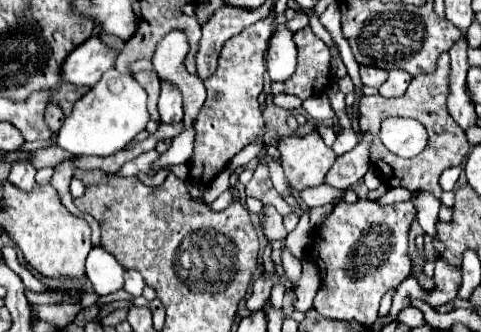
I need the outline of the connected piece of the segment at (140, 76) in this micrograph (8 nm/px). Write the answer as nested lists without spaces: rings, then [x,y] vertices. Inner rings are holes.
[[[139,71],[133,75],[137,83],[141,83],[141,87],[147,91],[147,109],[153,121],[159,121],[159,111],[157,111],[157,101],[159,101],[159,91],[161,91],[161,83],[155,71]]]

